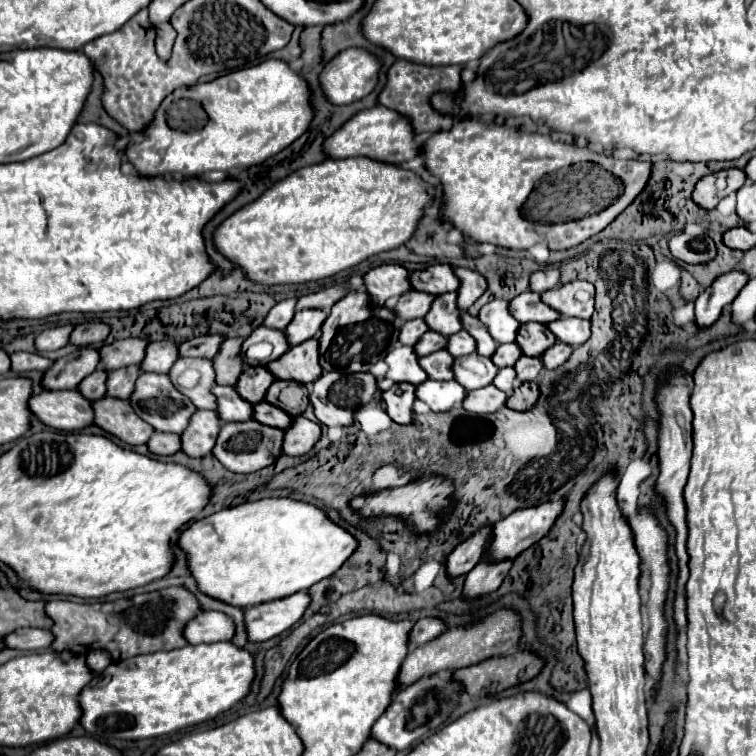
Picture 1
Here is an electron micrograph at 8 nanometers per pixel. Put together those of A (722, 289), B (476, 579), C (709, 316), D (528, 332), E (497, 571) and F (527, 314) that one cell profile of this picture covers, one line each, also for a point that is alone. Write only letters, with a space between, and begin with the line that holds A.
A C
B E
D
F

